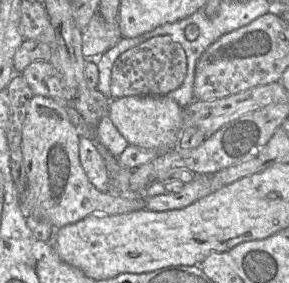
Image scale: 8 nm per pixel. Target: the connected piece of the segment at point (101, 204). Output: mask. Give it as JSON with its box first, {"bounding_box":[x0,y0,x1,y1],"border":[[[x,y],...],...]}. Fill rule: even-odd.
{"bounding_box":[20,96,145,230],"border":[[[45,96],[31,98],[20,145],[26,172],[26,189],[20,194],[25,219],[43,219],[56,230],[90,215],[123,214],[145,209],[145,191],[112,194],[101,192],[89,181],[79,159],[79,140],[65,105]]]}

